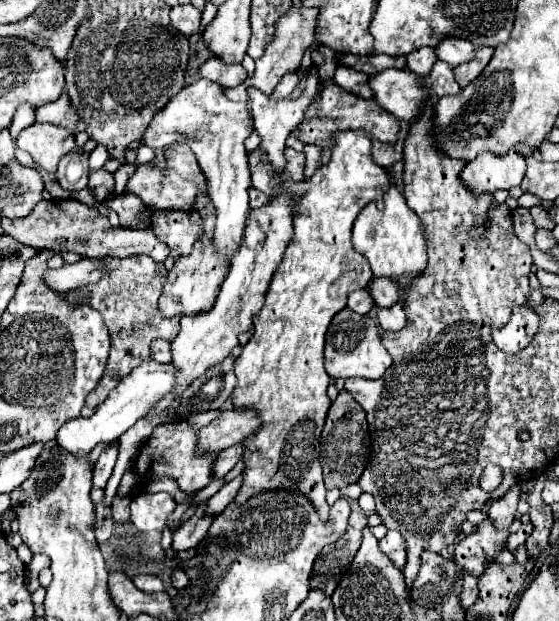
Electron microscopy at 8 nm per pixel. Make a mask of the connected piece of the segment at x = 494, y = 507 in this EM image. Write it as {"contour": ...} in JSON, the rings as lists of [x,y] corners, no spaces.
{"contour":[[[508,490],[498,502],[490,504],[488,506],[488,516],[492,520],[494,526],[498,526],[500,530],[502,528],[508,528],[514,520],[514,514],[516,514],[516,508],[518,508],[518,500],[520,500],[520,494],[516,490]]]}

